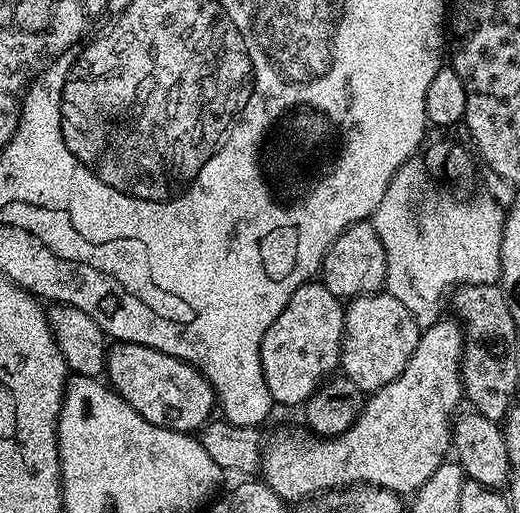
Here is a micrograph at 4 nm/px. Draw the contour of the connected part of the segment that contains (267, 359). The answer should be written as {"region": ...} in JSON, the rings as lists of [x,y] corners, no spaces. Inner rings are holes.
{"region":[[[320,280],[305,282],[287,299],[287,307],[279,311],[279,319],[267,327],[267,335],[261,340],[261,370],[267,383],[267,391],[271,391],[274,402],[281,405],[304,406],[310,395],[321,386],[341,364],[341,340],[345,338],[345,305],[342,298],[331,295]]]}

